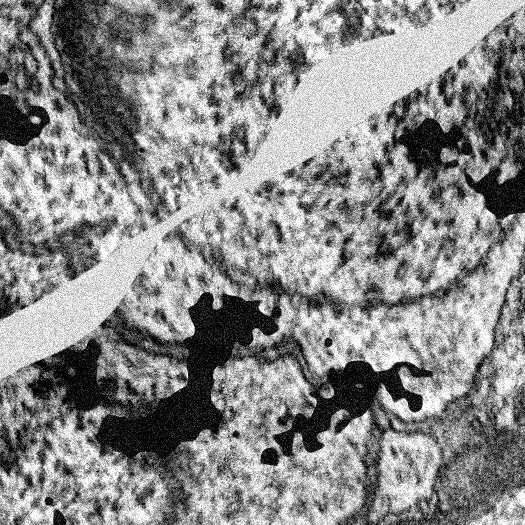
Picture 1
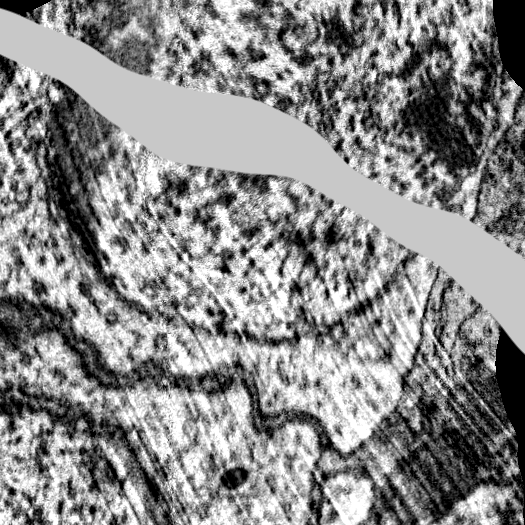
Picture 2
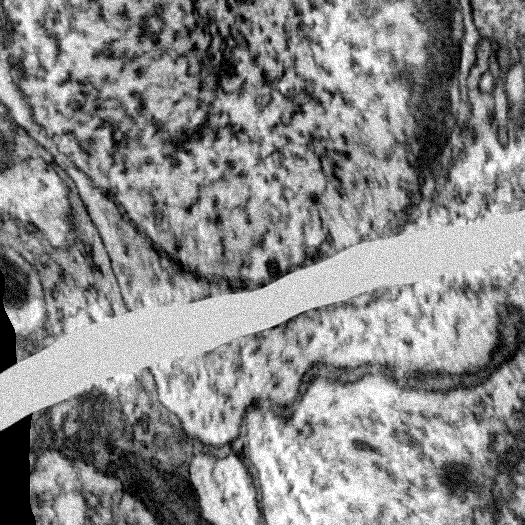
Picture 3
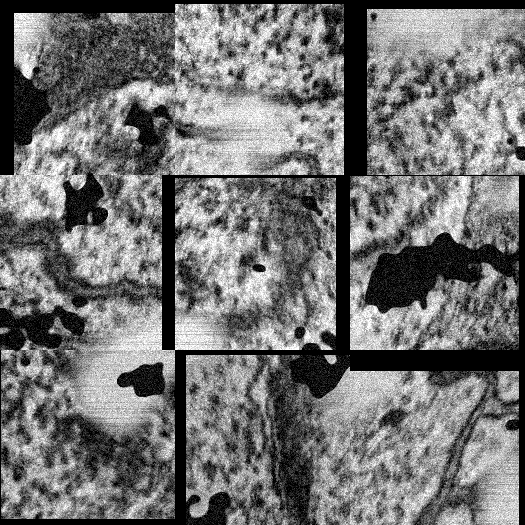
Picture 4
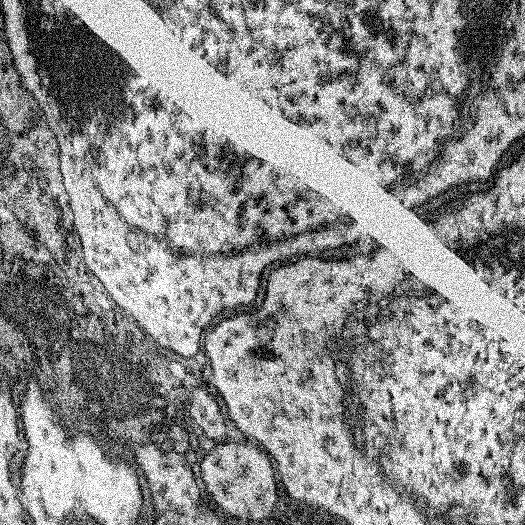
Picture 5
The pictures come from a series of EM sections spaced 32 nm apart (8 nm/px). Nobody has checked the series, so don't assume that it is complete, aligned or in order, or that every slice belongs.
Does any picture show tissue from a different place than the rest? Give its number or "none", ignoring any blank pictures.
none

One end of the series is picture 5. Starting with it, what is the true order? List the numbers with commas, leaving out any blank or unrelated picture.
5, 2, 4, 1, 3

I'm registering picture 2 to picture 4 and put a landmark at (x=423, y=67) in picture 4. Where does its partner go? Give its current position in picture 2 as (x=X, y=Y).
(x=240, y=82)

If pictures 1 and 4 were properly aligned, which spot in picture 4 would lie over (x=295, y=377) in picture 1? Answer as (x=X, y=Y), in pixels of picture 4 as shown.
(x=421, y=375)

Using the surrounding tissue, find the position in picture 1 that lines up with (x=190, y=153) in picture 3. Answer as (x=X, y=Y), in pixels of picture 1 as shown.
(x=425, y=179)

